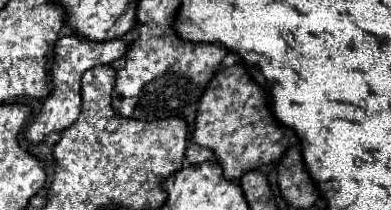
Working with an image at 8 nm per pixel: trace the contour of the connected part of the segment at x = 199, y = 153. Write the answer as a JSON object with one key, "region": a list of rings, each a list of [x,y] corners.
{"region":[[[191,142],[191,144],[187,146],[187,150],[185,150],[185,160],[187,160],[189,164],[201,164],[201,162],[213,160],[213,152],[197,146],[195,142]]]}

